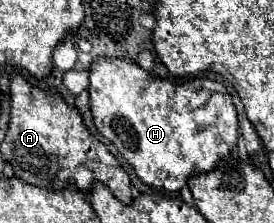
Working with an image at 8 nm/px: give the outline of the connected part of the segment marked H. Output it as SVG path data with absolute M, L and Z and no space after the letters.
M98 58L90 66L90 110L96 130L110 140L120 156L134 168L136 176L162 192L178 194L188 184L192 174L208 174L218 168L222 160L230 160L238 144L238 112L222 82L196 78L184 84L150 76L134 62Z

